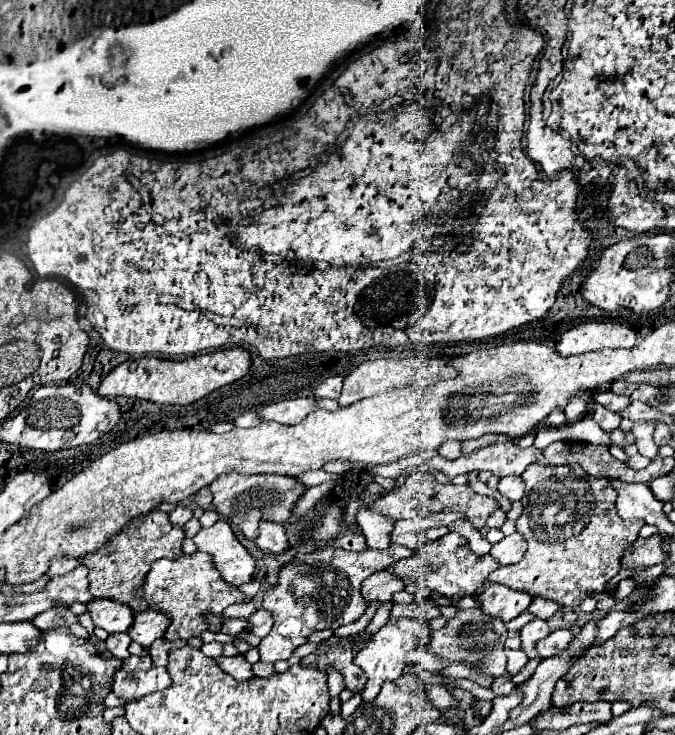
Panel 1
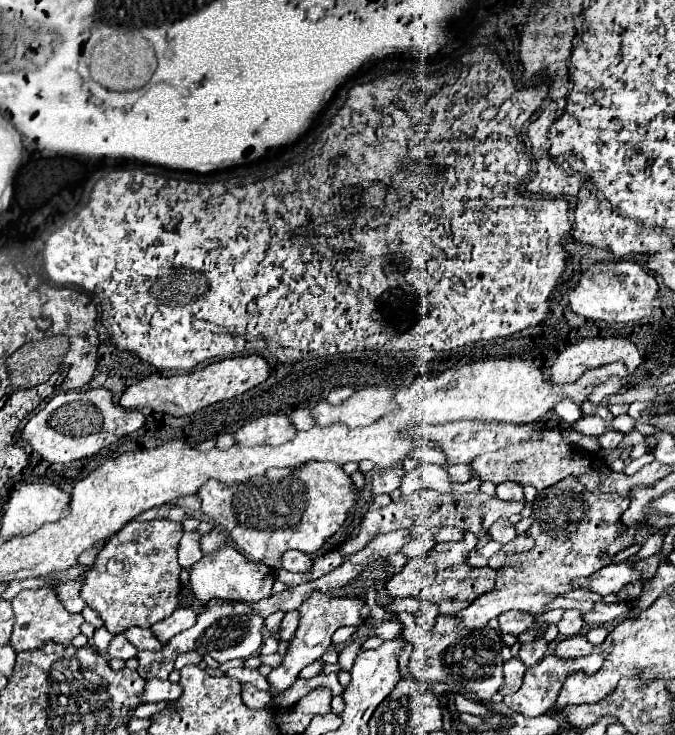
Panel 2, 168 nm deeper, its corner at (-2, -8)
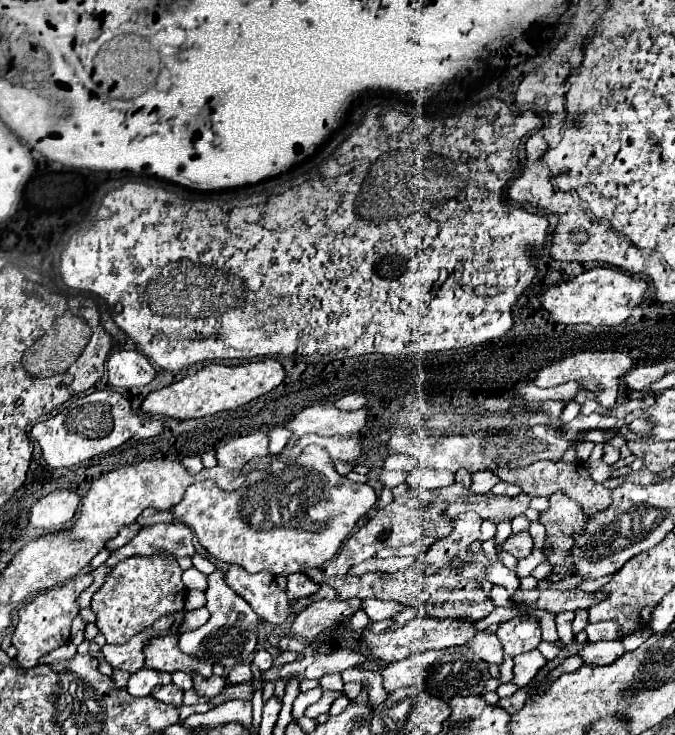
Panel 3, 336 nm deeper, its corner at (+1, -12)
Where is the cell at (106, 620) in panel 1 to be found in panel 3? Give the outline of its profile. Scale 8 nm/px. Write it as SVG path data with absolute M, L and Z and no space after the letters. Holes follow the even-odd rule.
M166 634L158 636L158 640L152 640L144 648L146 668L158 670L158 672L186 672L186 674L200 674L204 678L212 676L212 664L206 660L200 660L196 656L184 654L178 648L178 634Z

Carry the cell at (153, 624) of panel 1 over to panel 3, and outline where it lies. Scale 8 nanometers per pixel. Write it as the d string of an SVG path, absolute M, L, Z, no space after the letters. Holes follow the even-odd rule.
M198 608L198 610L192 610L192 612L186 612L186 620L184 620L184 630L196 630L200 626L204 626L210 618L210 612L208 608Z

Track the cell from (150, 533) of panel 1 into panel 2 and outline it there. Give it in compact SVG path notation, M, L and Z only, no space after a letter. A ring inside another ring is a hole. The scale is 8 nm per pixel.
M131 520L107 540L91 570L83 572L79 596L103 618L111 634L121 634L129 626L151 628L179 606L181 566L177 562L177 546L181 536L183 526L173 520Z

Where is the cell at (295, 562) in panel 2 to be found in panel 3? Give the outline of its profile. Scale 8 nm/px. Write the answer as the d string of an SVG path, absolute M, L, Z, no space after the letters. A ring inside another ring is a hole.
M300 572L298 574L290 574L288 576L288 598L292 602L296 600L302 600L302 598L308 598L312 594L316 594L320 590L318 584L314 584L312 580L306 580L306 576L302 576Z

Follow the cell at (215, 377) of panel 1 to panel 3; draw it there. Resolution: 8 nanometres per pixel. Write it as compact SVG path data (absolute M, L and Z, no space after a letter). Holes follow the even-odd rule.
M274 358L246 362L240 366L208 364L208 366L200 368L196 374L190 374L190 376L182 378L180 382L174 382L170 386L146 396L146 400L142 402L142 412L152 414L152 416L180 418L180 420L204 418L204 416L212 416L216 412L244 406L244 404L252 402L254 398L274 390L278 384L284 382L284 378L286 378L284 366Z

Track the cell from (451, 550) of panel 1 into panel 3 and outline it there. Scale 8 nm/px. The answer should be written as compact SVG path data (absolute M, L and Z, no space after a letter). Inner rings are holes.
M464 512L452 520L454 532L446 538L436 540L426 552L422 552L416 560L416 564L408 566L406 570L398 572L374 572L374 574L364 574L364 576L326 576L320 568L304 568L302 572L312 578L316 584L328 584L330 588L336 590L338 598L348 600L348 598L380 598L380 600L394 600L400 602L402 606L422 606L424 612L432 618L452 618L452 620L480 620L486 618L486 614L492 612L492 604L482 604L482 602L492 602L487 598L478 580L462 580L460 576L460 566L468 562L468 548L472 542L478 540L480 536L480 524L482 518L476 512ZM454 560L460 562L460 566L454 566ZM430 562L430 564L428 564ZM476 598L476 600L474 600Z

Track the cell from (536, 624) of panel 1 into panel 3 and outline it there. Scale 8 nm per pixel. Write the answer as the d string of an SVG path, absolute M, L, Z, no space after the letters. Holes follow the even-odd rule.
M530 650L522 656L516 656L514 658L514 680L512 682L518 684L520 688L526 688L544 664L546 664L546 658L538 650Z

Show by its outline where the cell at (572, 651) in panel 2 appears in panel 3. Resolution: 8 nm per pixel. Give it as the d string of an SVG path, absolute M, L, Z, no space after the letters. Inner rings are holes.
M614 640L614 642L588 642L582 650L580 650L580 656L584 658L586 664L612 664L614 660L618 660L622 654L624 654L624 646L620 640Z

